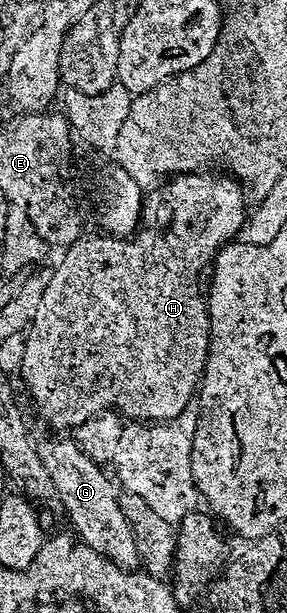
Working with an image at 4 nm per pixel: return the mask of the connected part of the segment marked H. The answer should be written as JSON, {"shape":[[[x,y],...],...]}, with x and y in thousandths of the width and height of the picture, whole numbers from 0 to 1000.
{"shape":[[[676,281],[676,282],[666,282],[666,284],[624,284],[624,285],[613,285],[613,287],[603,287],[603,289],[592,289],[592,290],[589,290],[589,292],[585,292],[585,295],[578,295],[578,297],[589,297],[589,299],[582,299],[582,300],[578,300],[578,303],[561,303],[561,302],[551,302],[551,303],[547,303],[547,305],[544,305],[544,307],[533,307],[533,308],[547,308],[547,307],[551,307],[551,310],[533,310],[533,312],[526,312],[526,313],[523,313],[523,316],[519,316],[519,312],[516,312],[516,315],[509,315],[509,316],[505,316],[505,318],[502,318],[502,323],[498,323],[498,334],[495,334],[495,339],[491,339],[491,361],[488,361],[488,364],[484,364],[484,374],[481,374],[481,375],[477,375],[477,377],[474,377],[474,380],[467,380],[467,382],[463,382],[463,383],[460,383],[460,385],[348,385],[348,387],[352,387],[352,388],[307,388],[307,385],[286,385],[286,387],[279,387],[279,388],[272,388],[272,390],[268,390],[268,393],[265,393],[265,395],[251,395],[251,396],[247,396],[247,400],[240,400],[240,403],[233,403],[233,406],[230,406],[230,408],[226,408],[226,409],[223,409],[223,413],[216,413],[216,414],[226,414],[226,416],[220,416],[220,418],[216,418],[216,421],[213,421],[213,429],[206,429],[206,431],[202,431],[202,434],[192,434],[192,439],[188,439],[188,440],[185,440],[185,450],[181,450],[181,454],[178,454],[178,460],[174,460],[174,463],[171,463],[171,467],[164,467],[164,470],[160,470],[160,473],[157,473],[157,475],[153,475],[153,481],[150,481],[150,491],[146,491],[146,493],[143,493],[143,494],[139,494],[139,501],[136,501],[136,509],[132,509],[132,514],[129,514],[129,515],[122,515],[122,519],[118,519],[118,525],[115,525],[115,529],[111,529],[111,533],[108,533],[108,537],[105,537],[105,538],[101,538],[101,540],[98,540],[98,545],[94,545],[94,550],[98,550],[98,548],[101,548],[101,553],[94,553],[94,555],[91,555],[91,558],[87,558],[87,573],[80,573],[80,574],[77,574],[77,577],[73,577],[73,617],[77,617],[77,620],[80,620],[80,622],[87,622],[87,630],[91,630],[91,633],[94,633],[94,635],[101,635],[101,643],[105,643],[105,646],[108,646],[108,648],[115,648],[115,662],[118,662],[118,666],[122,666],[122,667],[129,667],[129,675],[132,675],[132,679],[136,679],[136,680],[143,680],[143,682],[146,682],[146,685],[150,685],[150,687],[157,687],[157,688],[174,688],[174,692],[178,692],[178,693],[185,693],[185,695],[188,695],[188,698],[192,698],[192,700],[199,700],[199,701],[188,701],[188,703],[199,703],[199,705],[240,705],[240,703],[251,703],[251,701],[254,701],[254,700],[258,700],[258,697],[265,697],[265,695],[275,695],[275,693],[282,693],[282,692],[289,692],[289,688],[293,688],[293,687],[303,687],[303,685],[310,685],[310,684],[314,684],[314,682],[317,682],[317,680],[321,680],[321,679],[324,679],[324,677],[328,677],[328,675],[345,675],[345,674],[359,674],[359,672],[366,672],[366,670],[404,670],[404,672],[408,672],[408,675],[415,675],[415,677],[418,677],[418,679],[422,679],[422,682],[425,682],[425,684],[436,684],[436,685],[474,685],[474,687],[477,687],[477,688],[481,688],[481,690],[491,690],[491,692],[530,692],[530,690],[537,690],[537,688],[578,688],[578,687],[582,687],[582,685],[596,685],[596,684],[599,684],[599,682],[606,682],[606,680],[610,680],[610,679],[624,679],[624,672],[638,672],[638,670],[641,670],[641,669],[655,669],[655,667],[662,667],[662,662],[666,662],[666,657],[669,657],[669,656],[659,656],[659,654],[666,654],[666,653],[669,653],[669,649],[679,649],[679,644],[683,644],[683,643],[686,643],[686,641],[690,641],[690,636],[693,636],[693,631],[697,631],[697,626],[700,626],[700,617],[704,617],[704,613],[707,613],[707,612],[711,612],[711,610],[714,610],[714,589],[718,589],[718,587],[721,587],[721,581],[725,581],[725,579],[728,579],[728,496],[725,496],[725,491],[721,491],[721,480],[718,480],[718,475],[714,475],[714,473],[711,473],[711,471],[707,471],[707,460],[704,460],[704,467],[700,467],[700,445],[707,445],[707,444],[711,444],[711,440],[714,440],[714,445],[718,445],[718,442],[725,442],[725,440],[728,440],[728,439],[732,439],[732,436],[739,436],[739,432],[742,432],[742,424],[746,424],[746,421],[753,421],[753,418],[756,418],[756,414],[760,414],[760,413],[763,413],[763,411],[767,411],[767,409],[770,409],[770,405],[774,405],[774,401],[780,401],[780,400],[787,400],[787,398],[794,398],[794,396],[801,396],[801,395],[808,395],[808,393],[815,393],[815,390],[822,390],[822,388],[826,388],[826,387],[829,387],[829,383],[836,383],[836,382],[840,382],[840,380],[843,380],[843,375],[847,375],[847,370],[850,370],[850,367],[854,367],[854,364],[857,364],[857,361],[861,361],[861,334],[857,334],[857,336],[854,336],[854,323],[857,323],[857,325],[861,325],[861,316],[857,316],[857,312],[854,312],[854,310],[850,310],[850,308],[847,308],[847,303],[843,303],[843,299],[840,299],[840,297],[836,297],[836,295],[826,295],[826,294],[815,294],[815,292],[812,292],[812,290],[808,290],[808,289],[798,289],[798,287],[780,287],[780,289],[784,289],[784,290],[753,290],[753,287],[749,287],[749,285],[742,285],[742,284],[714,284],[714,282],[728,282],[728,281]]]}

